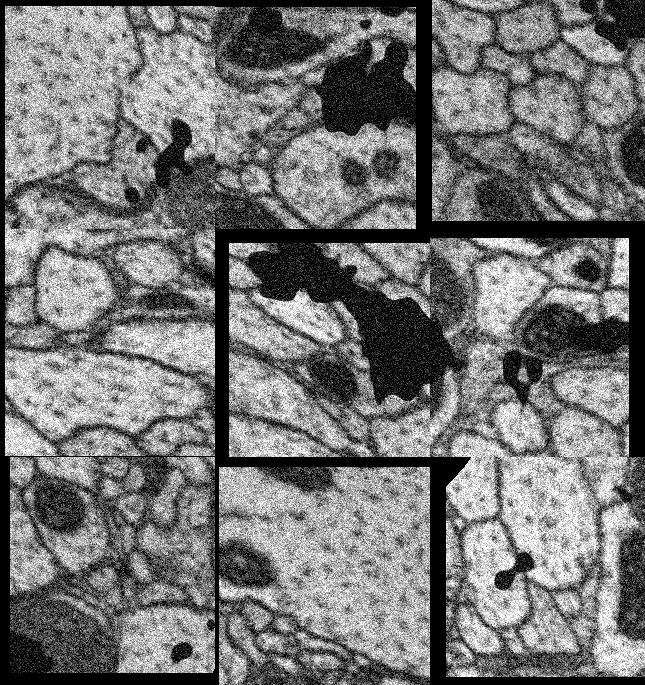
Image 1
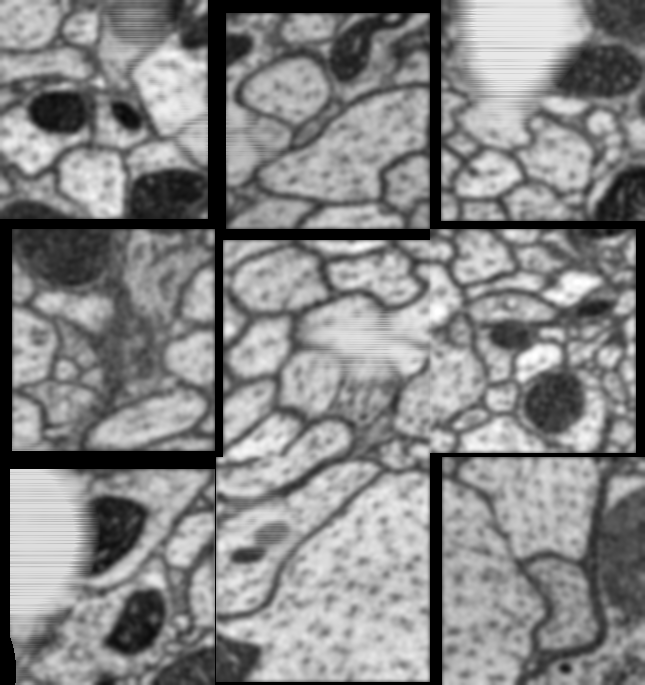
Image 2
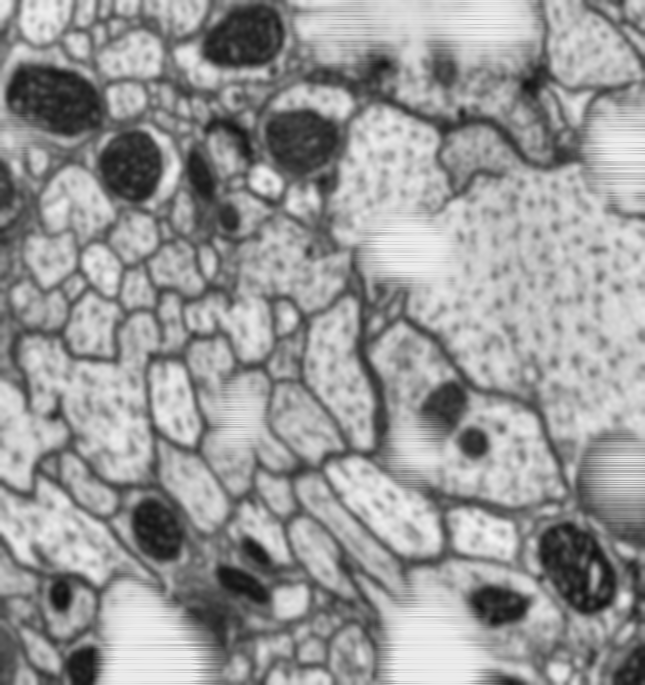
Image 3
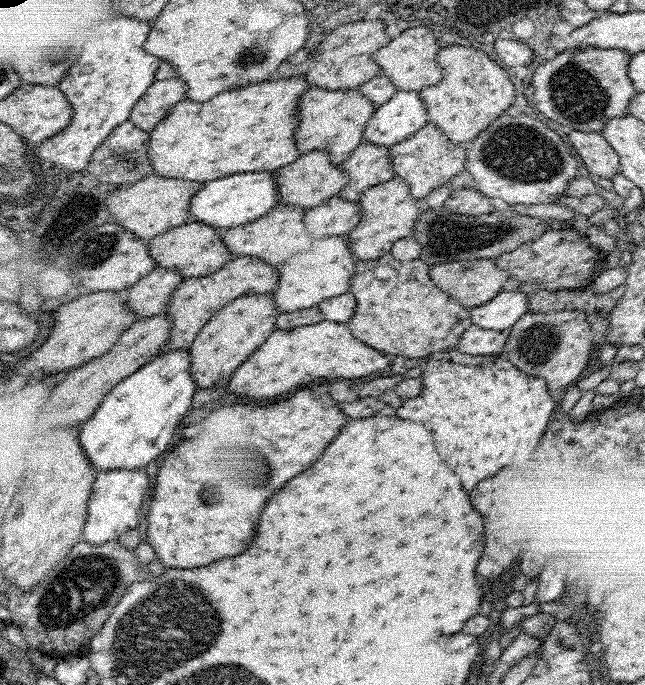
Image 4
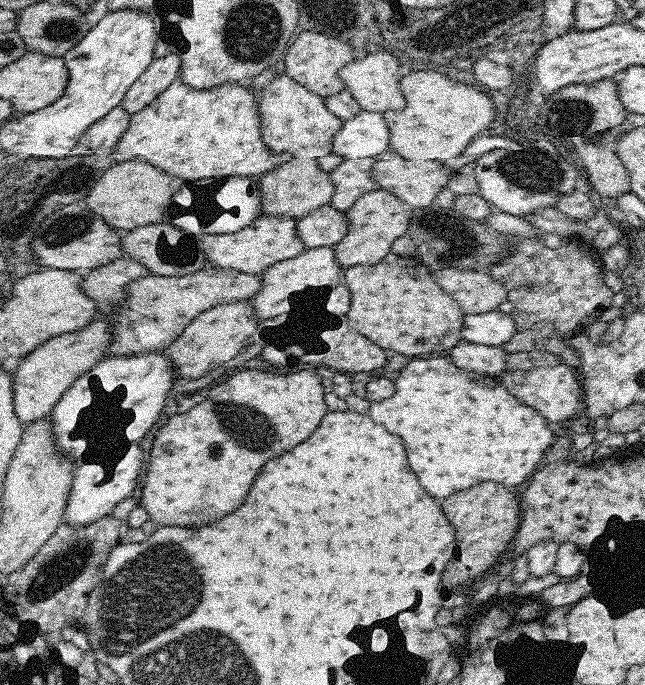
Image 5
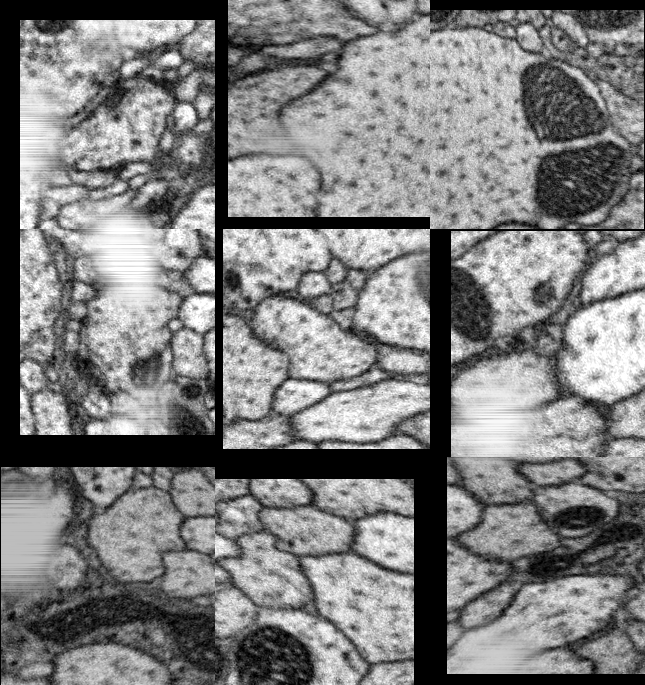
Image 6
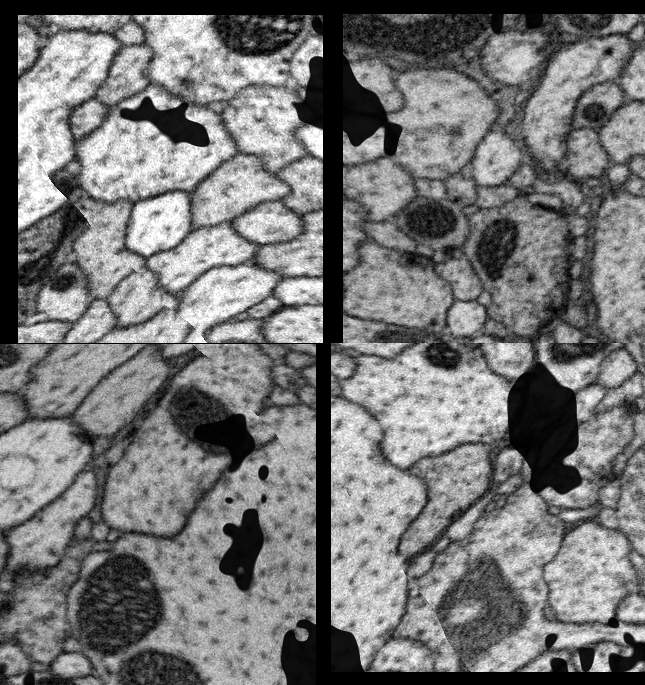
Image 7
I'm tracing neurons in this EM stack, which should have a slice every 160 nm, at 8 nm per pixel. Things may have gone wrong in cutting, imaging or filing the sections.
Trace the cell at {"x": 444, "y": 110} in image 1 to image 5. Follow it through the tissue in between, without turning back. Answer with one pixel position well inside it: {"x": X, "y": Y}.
{"x": 297, "y": 283}

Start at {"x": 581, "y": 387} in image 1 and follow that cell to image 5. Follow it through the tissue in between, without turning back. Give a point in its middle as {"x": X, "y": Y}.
{"x": 132, "y": 194}

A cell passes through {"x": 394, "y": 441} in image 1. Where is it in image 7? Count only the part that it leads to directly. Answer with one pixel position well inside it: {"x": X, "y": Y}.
{"x": 395, "y": 288}

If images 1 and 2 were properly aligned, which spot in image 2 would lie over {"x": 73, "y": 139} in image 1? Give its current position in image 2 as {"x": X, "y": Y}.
{"x": 523, "y": 624}

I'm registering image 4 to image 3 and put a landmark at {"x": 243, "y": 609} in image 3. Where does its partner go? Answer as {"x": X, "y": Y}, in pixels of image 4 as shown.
{"x": 52, "y": 225}

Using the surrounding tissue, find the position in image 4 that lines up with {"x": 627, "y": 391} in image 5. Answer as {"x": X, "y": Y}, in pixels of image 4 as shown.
{"x": 622, "y": 343}

